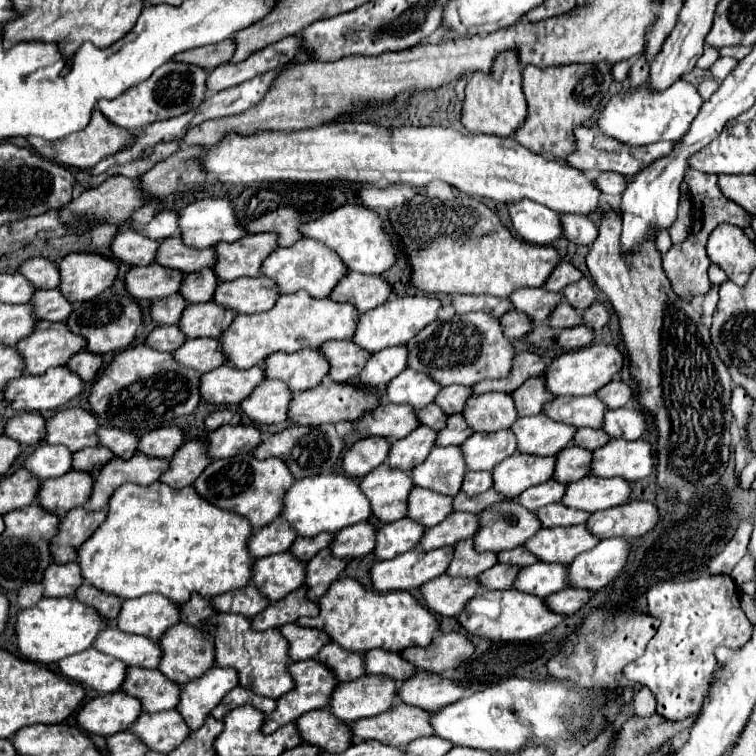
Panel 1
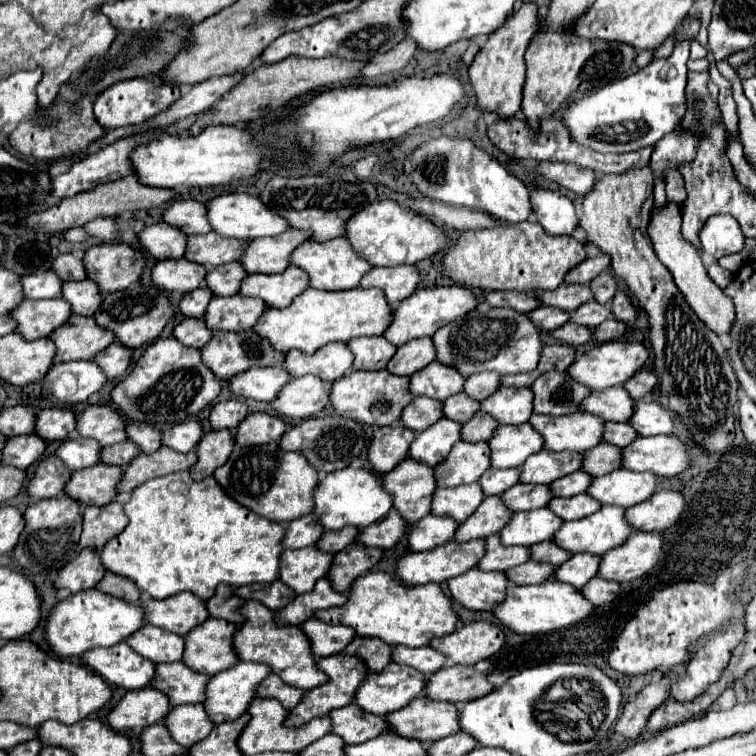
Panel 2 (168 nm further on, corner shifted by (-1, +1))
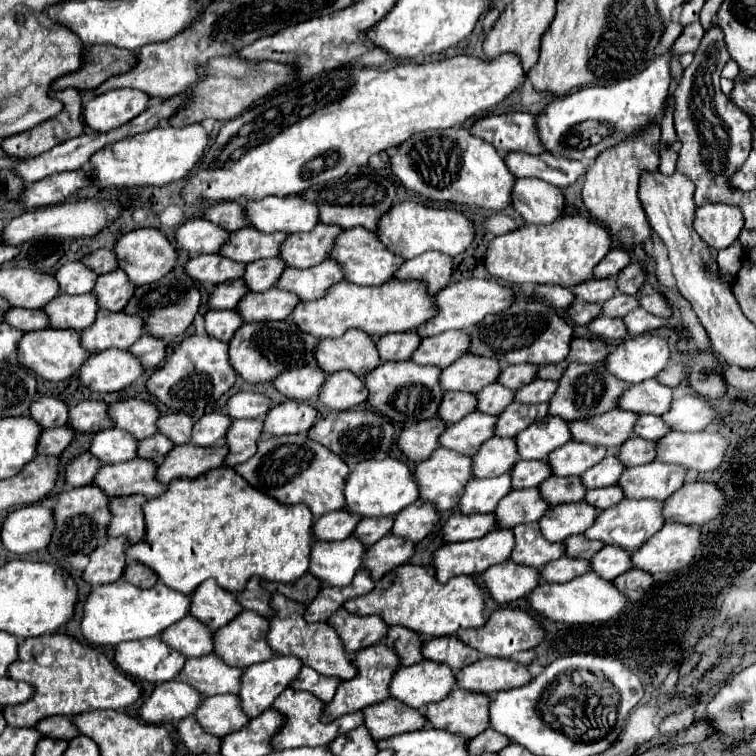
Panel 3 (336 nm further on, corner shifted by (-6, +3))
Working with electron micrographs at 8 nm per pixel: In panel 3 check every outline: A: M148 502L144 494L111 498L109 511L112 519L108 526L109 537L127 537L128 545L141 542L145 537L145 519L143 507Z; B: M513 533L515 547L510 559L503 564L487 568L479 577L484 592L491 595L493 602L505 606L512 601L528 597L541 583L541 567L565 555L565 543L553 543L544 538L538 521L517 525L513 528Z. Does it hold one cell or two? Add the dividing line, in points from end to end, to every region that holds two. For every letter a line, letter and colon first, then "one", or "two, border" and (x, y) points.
A: one
B: two, border (508, 559), (524, 564), (540, 569)

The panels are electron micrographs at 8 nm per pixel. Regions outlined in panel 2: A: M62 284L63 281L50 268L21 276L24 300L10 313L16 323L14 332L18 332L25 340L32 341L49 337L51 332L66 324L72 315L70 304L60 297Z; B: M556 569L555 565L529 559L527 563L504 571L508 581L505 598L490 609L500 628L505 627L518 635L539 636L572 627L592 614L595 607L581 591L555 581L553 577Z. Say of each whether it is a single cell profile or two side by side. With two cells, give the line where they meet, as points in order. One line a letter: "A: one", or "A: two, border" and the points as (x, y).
A: two, border (59, 297), (41, 298), (24, 299)
B: two, border (552, 578), (545, 582), (534, 584), (517, 585), (512, 582), (508, 583)

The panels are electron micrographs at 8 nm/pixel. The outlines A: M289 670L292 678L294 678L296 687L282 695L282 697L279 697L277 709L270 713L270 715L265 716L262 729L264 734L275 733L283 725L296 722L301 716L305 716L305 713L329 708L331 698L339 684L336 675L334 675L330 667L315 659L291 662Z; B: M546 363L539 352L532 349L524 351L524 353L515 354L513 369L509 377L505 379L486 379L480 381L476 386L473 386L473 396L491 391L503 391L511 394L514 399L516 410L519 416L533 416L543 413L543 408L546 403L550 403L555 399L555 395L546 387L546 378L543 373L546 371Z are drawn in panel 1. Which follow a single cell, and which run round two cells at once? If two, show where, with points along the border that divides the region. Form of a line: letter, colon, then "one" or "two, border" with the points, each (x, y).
A: one
B: two, border (542, 376), (531, 376), (511, 394)

